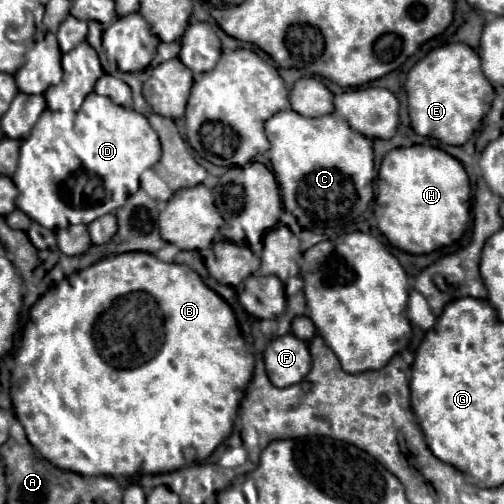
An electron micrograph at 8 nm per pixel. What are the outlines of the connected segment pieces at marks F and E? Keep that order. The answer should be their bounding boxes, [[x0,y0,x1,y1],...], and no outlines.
[[264,334,310,388],[404,44,494,146]]

